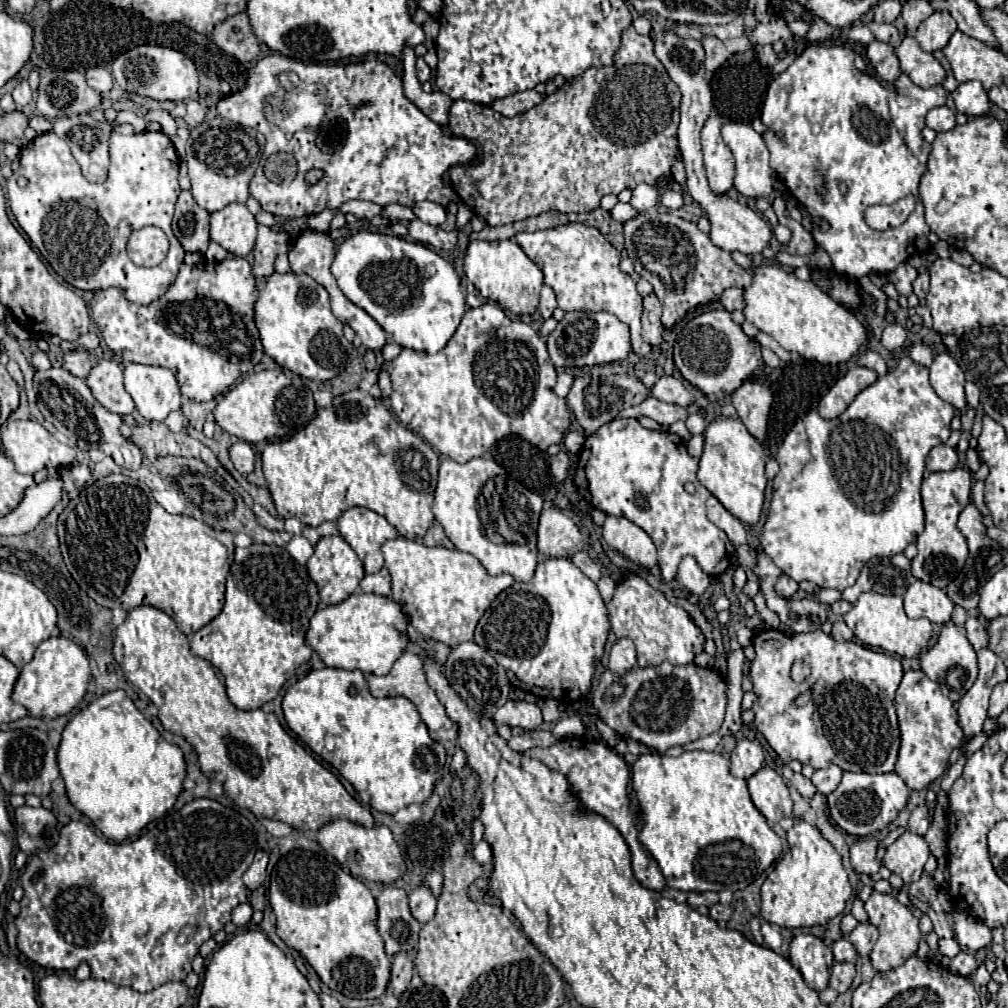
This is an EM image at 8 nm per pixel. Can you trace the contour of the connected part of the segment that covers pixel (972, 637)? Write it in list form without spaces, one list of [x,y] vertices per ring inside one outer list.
[[[968,617],[968,621],[966,621],[966,633],[968,633],[968,641],[972,643],[972,647],[976,649],[976,651],[980,651],[982,647],[986,647],[988,645],[988,633],[986,633],[986,627],[984,627],[984,623],[980,621],[980,619],[974,619],[974,617]]]

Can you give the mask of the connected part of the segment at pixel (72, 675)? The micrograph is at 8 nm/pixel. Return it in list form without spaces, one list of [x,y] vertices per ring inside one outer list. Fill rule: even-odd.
[[[50,637],[40,643],[34,659],[24,665],[14,687],[12,701],[24,705],[32,717],[54,719],[60,715],[68,715],[86,695],[90,677],[92,675],[86,653],[66,637]]]

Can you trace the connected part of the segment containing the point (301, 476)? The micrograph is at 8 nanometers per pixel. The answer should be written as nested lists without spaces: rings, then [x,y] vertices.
[[[348,391],[344,395],[338,395],[334,397],[332,405],[330,407],[324,407],[324,409],[318,409],[316,415],[310,419],[310,423],[298,431],[296,435],[292,435],[290,439],[286,441],[270,441],[264,451],[262,451],[262,471],[264,471],[264,477],[266,477],[266,483],[268,483],[268,491],[274,499],[274,505],[276,505],[276,511],[280,517],[288,519],[288,517],[296,517],[300,519],[304,525],[308,527],[318,527],[322,525],[324,521],[338,521],[338,517],[348,511],[350,507],[366,507],[366,509],[372,509],[376,511],[378,515],[386,517],[386,521],[390,525],[396,527],[396,531],[406,537],[406,539],[414,539],[414,541],[420,541],[422,535],[426,533],[426,529],[434,523],[434,513],[432,513],[432,501],[434,501],[434,489],[436,489],[436,479],[438,479],[438,455],[436,451],[432,449],[432,445],[428,441],[424,441],[422,437],[418,437],[414,431],[410,431],[408,427],[400,425],[394,415],[384,407],[384,403],[380,399],[374,399],[368,391]]]

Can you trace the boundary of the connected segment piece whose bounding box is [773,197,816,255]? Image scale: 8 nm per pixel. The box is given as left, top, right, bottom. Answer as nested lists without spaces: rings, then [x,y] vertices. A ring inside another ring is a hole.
[[[777,197],[773,201],[773,209],[775,211],[778,221],[782,225],[786,225],[790,231],[792,231],[792,239],[788,243],[788,253],[792,255],[806,255],[806,253],[812,253],[814,251],[814,237],[794,219],[786,217],[786,211],[780,210],[780,206],[785,206],[785,201],[782,197]]]

